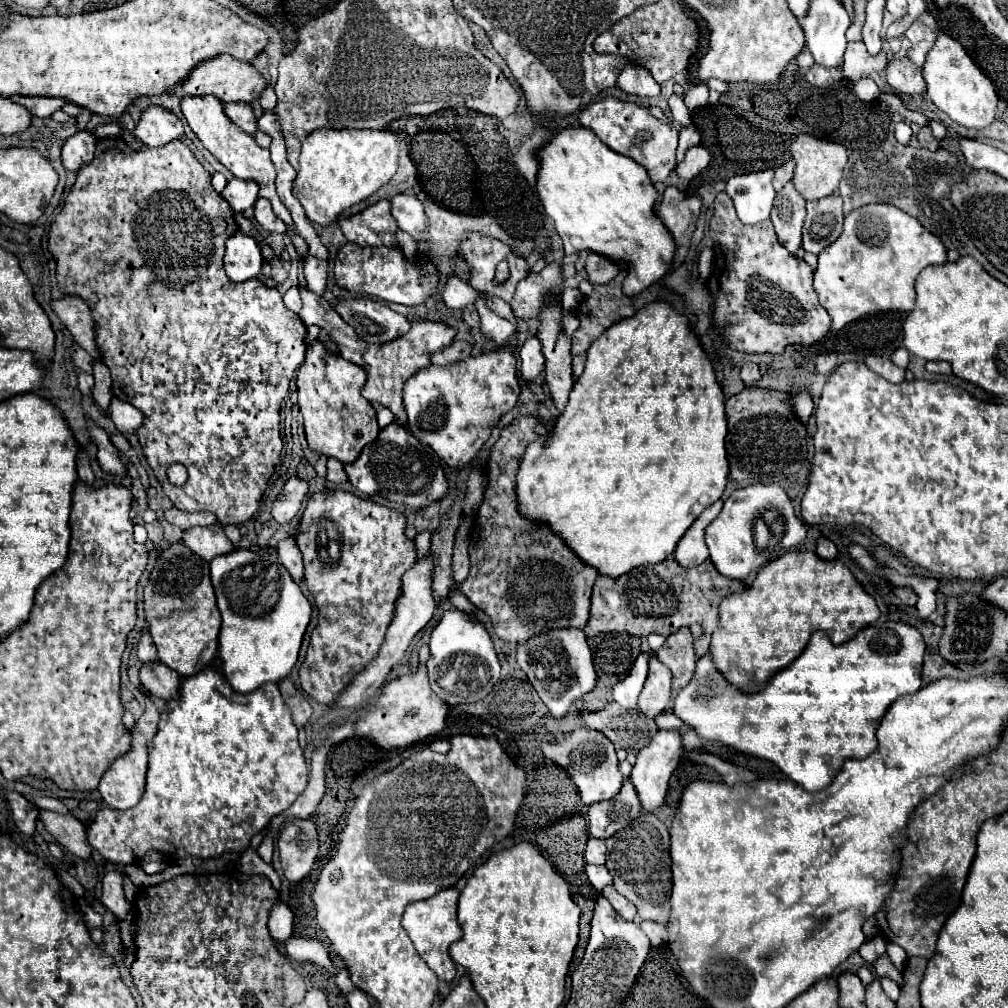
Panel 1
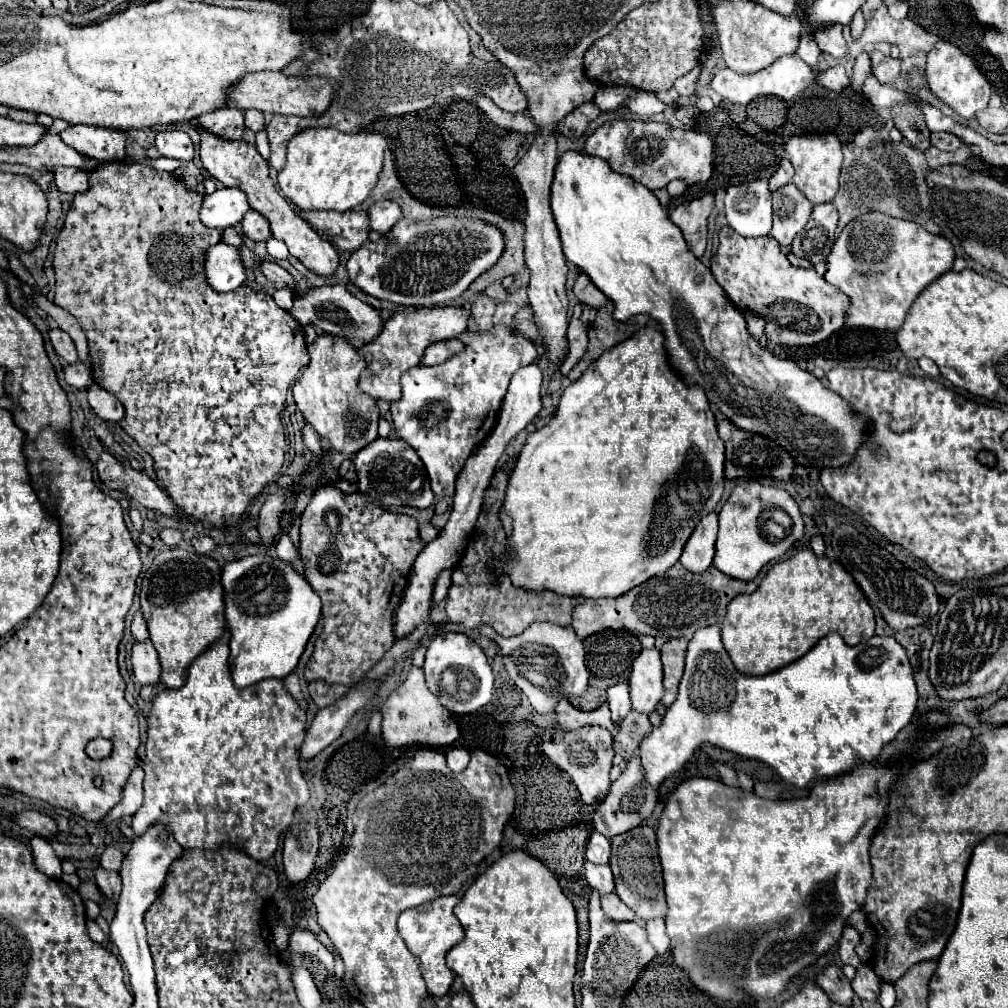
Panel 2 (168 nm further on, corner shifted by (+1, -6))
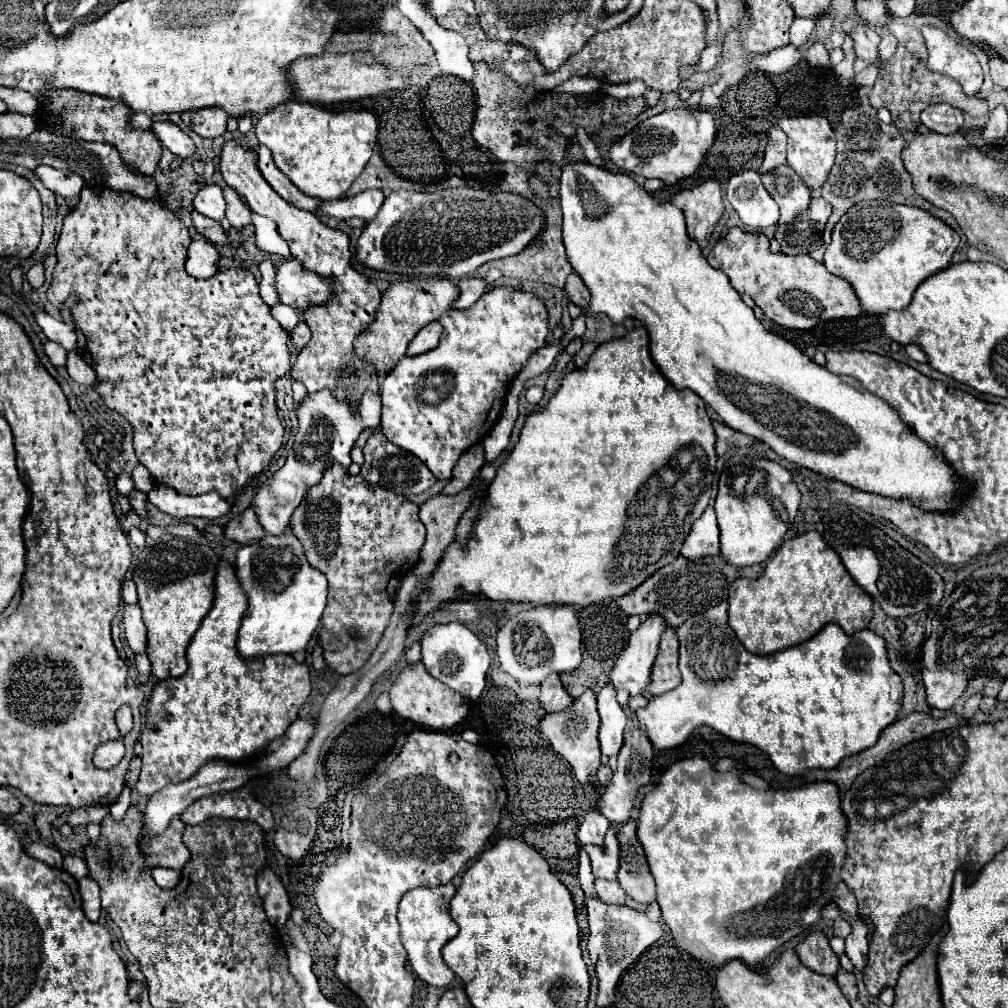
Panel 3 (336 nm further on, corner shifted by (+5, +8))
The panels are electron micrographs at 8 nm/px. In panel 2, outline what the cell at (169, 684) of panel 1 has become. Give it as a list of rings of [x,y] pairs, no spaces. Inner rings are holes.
[[[150,640],[146,642],[134,642],[132,646],[132,672],[136,676],[136,682],[142,686],[158,686],[160,684],[160,662],[158,654]]]

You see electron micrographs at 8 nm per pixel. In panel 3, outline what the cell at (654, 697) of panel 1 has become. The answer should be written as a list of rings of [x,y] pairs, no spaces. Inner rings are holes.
[[[650,614],[640,628],[630,634],[626,650],[620,654],[616,666],[610,672],[614,688],[628,690],[632,696],[644,692],[650,682],[660,636],[666,628],[668,624],[660,614]]]

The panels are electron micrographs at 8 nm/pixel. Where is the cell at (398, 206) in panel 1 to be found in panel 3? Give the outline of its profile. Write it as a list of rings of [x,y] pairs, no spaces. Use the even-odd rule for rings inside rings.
[[[364,190],[356,196],[342,196],[338,200],[326,200],[318,208],[318,216],[330,216],[330,218],[362,218],[362,220],[372,220],[380,206],[384,202],[384,194],[380,190]]]

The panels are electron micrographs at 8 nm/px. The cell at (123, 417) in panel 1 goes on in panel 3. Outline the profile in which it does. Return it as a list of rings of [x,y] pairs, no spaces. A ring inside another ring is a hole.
[[[68,352],[68,360],[66,360],[66,370],[70,374],[70,378],[86,388],[94,388],[96,386],[96,374],[94,370],[76,354],[76,352]]]

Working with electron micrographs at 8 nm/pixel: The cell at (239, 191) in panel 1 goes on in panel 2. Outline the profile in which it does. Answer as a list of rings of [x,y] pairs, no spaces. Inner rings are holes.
[[[220,188],[204,196],[200,220],[212,228],[228,228],[242,222],[248,208],[248,196],[240,188]]]

